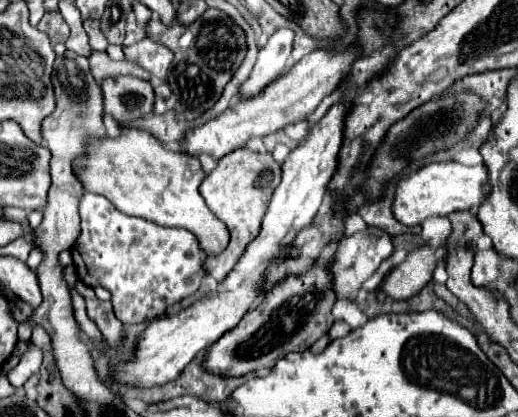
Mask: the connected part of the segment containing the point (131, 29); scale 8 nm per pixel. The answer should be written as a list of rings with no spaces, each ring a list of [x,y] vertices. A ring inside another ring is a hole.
[[[128,17],[128,21],[126,21],[126,37],[124,37],[122,47],[128,47],[128,45],[138,42],[145,37],[146,31],[134,21],[134,17]]]

